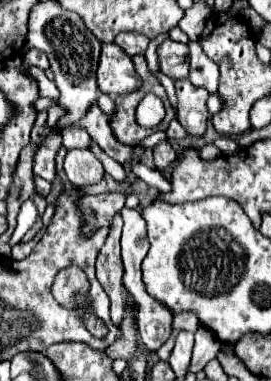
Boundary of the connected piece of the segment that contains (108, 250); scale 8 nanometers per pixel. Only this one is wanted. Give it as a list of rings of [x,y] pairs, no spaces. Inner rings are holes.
[[[121,214],[113,216],[111,232],[107,242],[103,244],[99,256],[97,256],[97,280],[111,298],[111,318],[113,324],[121,324],[123,320],[123,298],[129,296],[121,278],[123,278],[123,264],[121,264],[121,252],[119,252],[119,234],[123,228]]]

